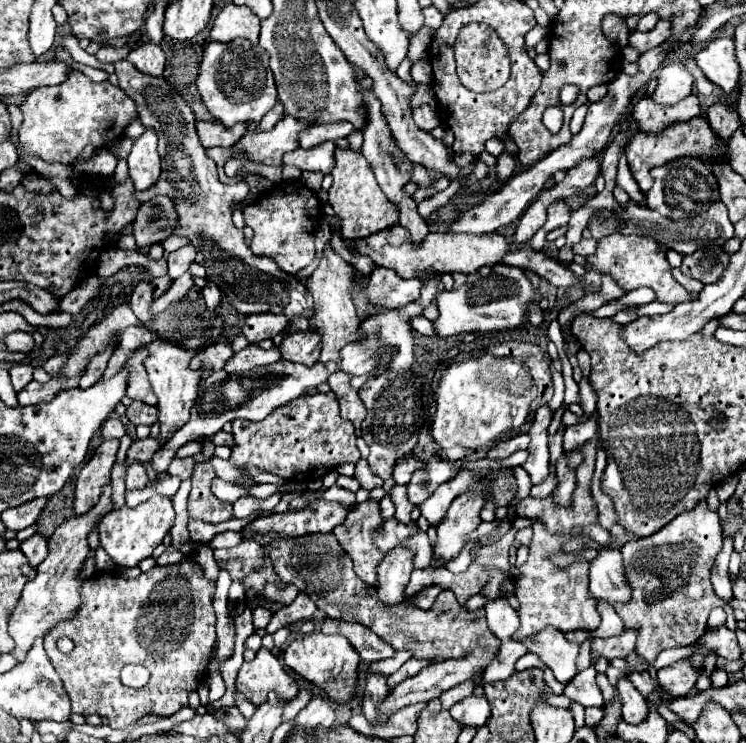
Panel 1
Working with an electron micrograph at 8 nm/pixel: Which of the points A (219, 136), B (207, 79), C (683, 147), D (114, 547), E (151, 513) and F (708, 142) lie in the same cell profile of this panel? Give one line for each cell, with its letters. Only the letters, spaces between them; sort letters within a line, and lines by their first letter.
A
B
C F
D E

